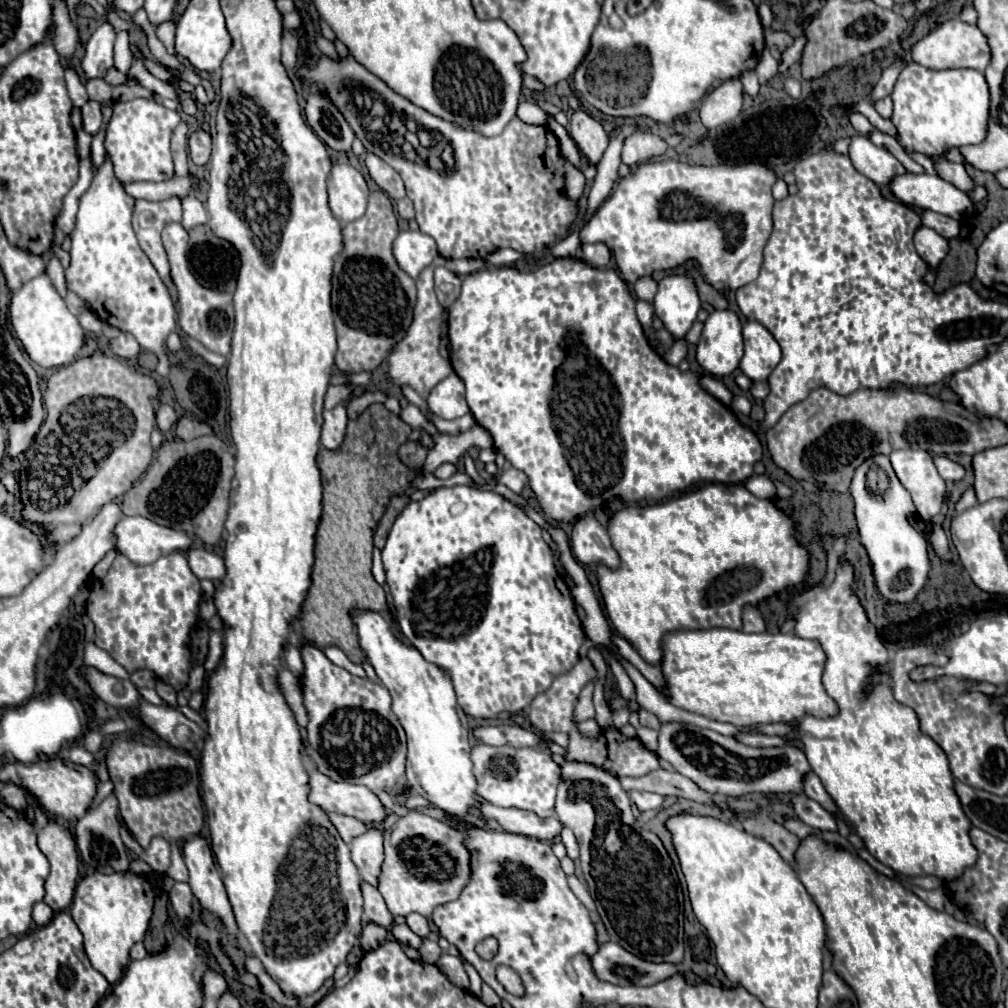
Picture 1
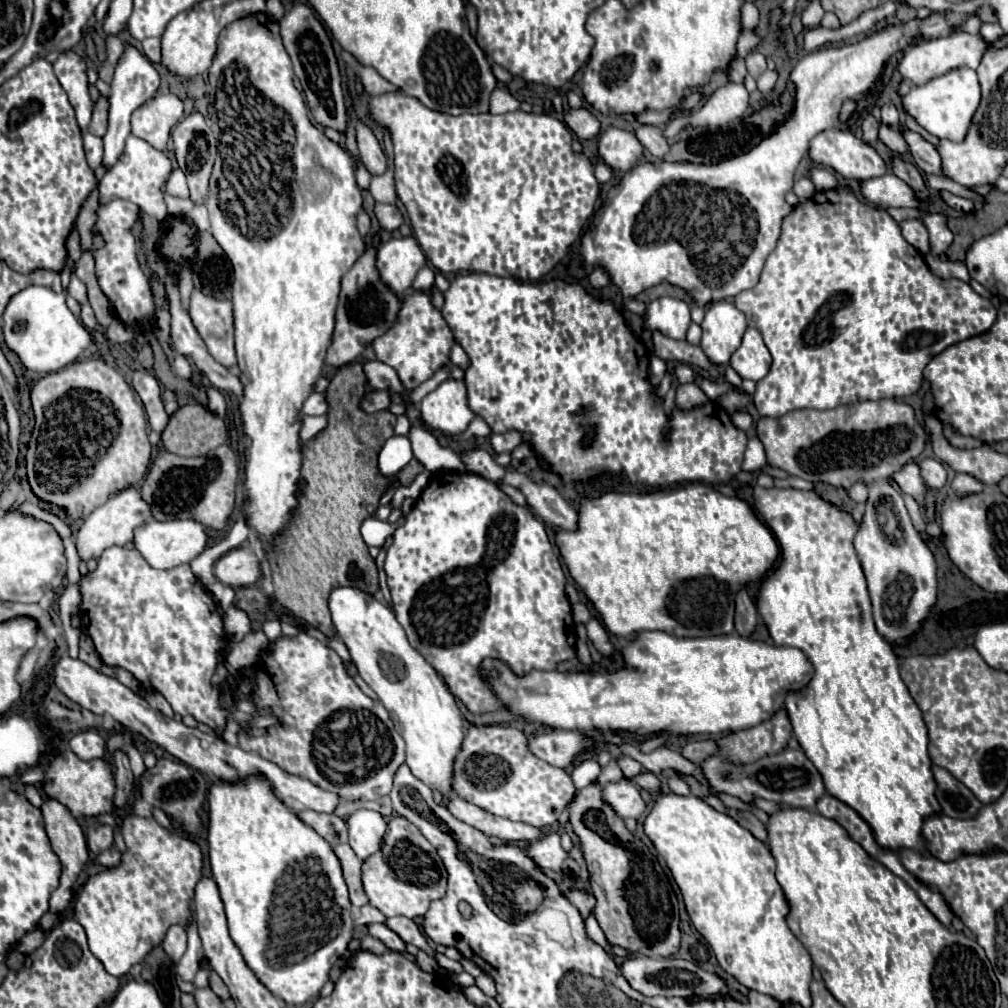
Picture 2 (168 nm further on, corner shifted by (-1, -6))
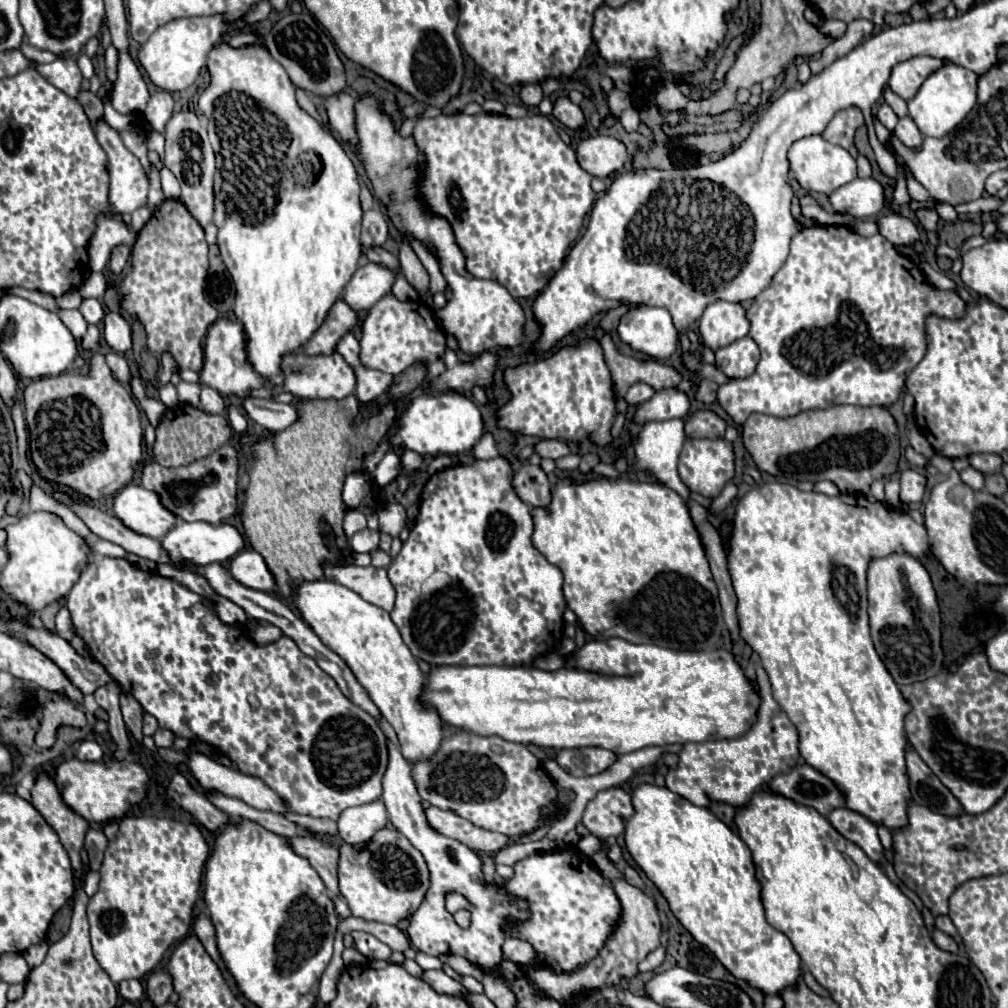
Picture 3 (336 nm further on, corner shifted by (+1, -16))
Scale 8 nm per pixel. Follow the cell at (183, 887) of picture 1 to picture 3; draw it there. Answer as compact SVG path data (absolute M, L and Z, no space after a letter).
M165 970L165 972L153 972L149 976L149 982L147 982L147 994L149 998L155 1002L155 1006L163 1006L167 1004L169 996L173 994L173 980L171 980L171 974Z

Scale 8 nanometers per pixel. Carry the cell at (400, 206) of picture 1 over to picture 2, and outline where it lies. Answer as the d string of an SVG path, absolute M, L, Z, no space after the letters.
M375 202L373 212L375 212L375 218L377 218L381 230L397 230L403 224L403 216L401 216L401 212L399 212L397 206L377 204Z

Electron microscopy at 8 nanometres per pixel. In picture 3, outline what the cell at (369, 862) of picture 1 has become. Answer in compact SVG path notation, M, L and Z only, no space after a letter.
M377 800L371 804L347 808L339 818L339 836L353 848L363 848L377 830L387 826L387 810Z

